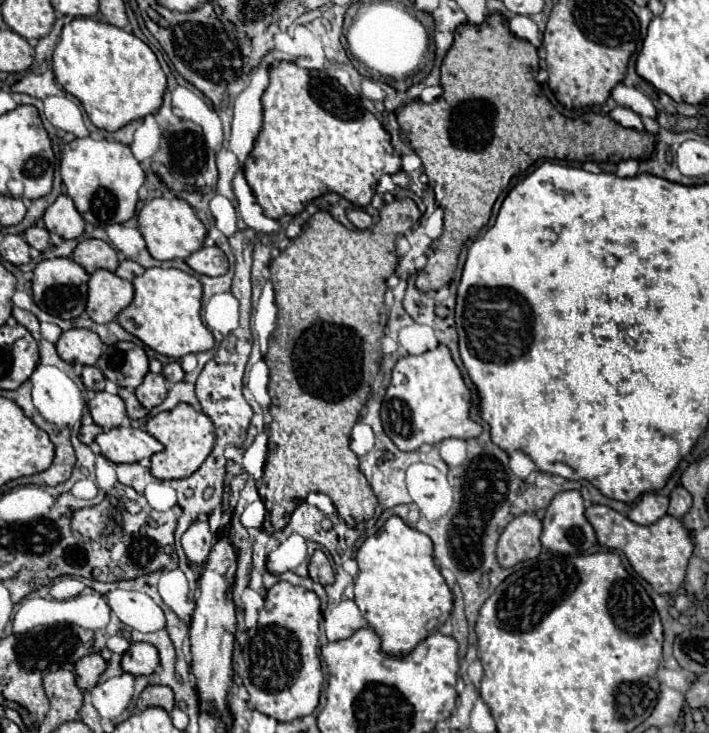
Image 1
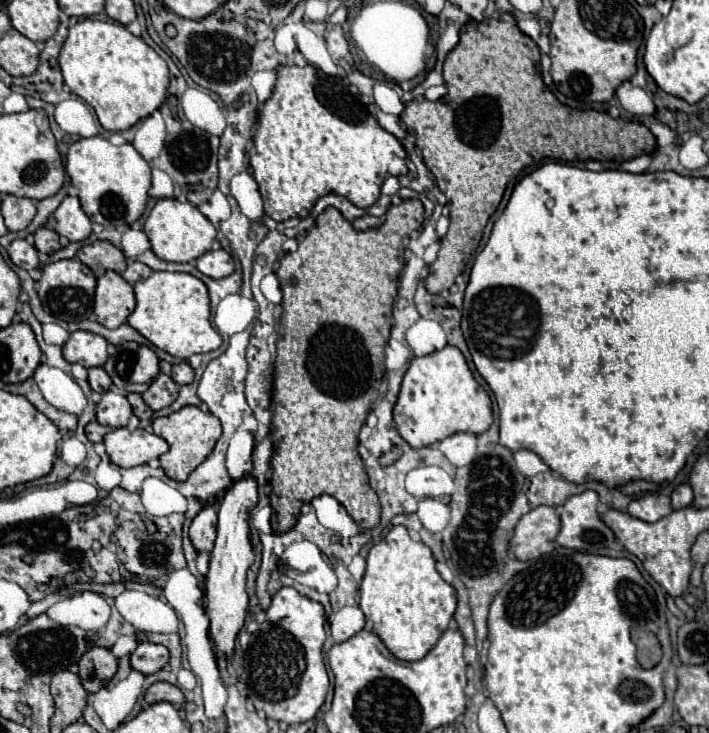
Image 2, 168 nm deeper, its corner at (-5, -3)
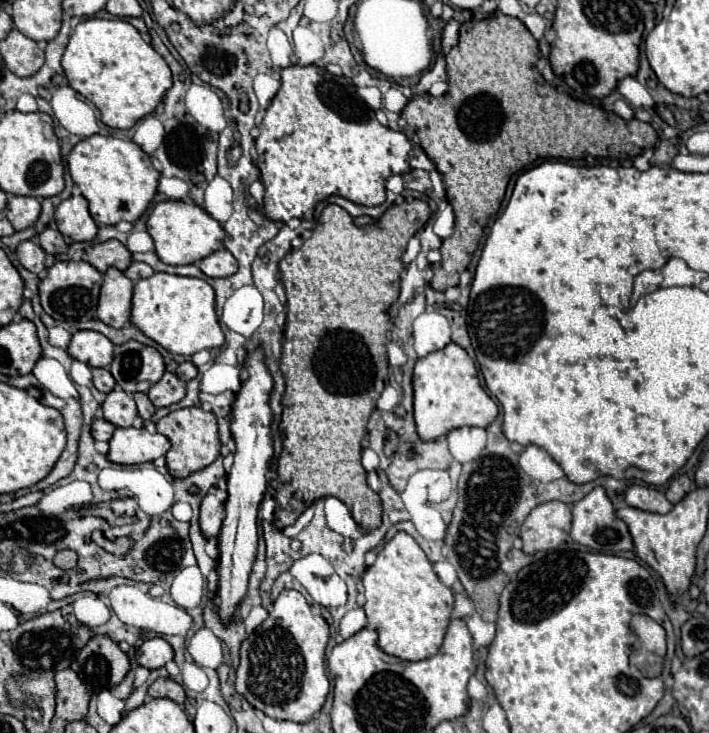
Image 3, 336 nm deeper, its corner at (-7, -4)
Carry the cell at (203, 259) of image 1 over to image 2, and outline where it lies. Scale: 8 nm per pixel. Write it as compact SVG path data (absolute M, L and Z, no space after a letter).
M210 250L196 260L196 268L210 278L224 278L234 272L234 260L226 250Z

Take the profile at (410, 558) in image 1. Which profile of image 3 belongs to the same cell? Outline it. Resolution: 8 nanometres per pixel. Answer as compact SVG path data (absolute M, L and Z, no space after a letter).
M398 531L382 547L374 565L364 571L362 583L368 629L378 633L382 651L404 661L422 661L440 649L454 609L454 595L438 579L426 553L408 533Z

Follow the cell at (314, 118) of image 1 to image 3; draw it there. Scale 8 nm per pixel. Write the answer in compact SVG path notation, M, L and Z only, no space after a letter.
M292 65L292 67L286 67L282 69L282 85L276 93L276 97L272 99L270 107L266 109L264 113L264 119L260 123L260 137L256 139L256 153L258 153L258 169L260 169L260 181L264 183L264 215L272 221L280 221L280 223L286 223L290 221L292 217L298 217L298 219L310 219L314 215L314 207L318 201L330 197L330 195L340 195L340 197L346 197L358 205L366 205L366 207L376 207L380 203L384 203L386 199L386 179L390 175L404 175L404 173L410 173L410 141L406 139L406 135L402 131L392 131L384 125L378 123L374 111L364 103L364 99L356 93L356 87L348 83L346 77L336 77L336 75L330 75L326 69L320 69L316 65L308 65L308 67L302 67L302 65Z

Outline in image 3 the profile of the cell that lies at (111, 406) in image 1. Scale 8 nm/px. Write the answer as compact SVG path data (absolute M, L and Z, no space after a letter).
M114 389L106 395L106 401L102 403L102 413L104 419L116 427L130 427L134 417L138 415L134 399L122 389Z

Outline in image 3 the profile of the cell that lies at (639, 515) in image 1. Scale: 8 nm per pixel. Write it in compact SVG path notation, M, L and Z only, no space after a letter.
M642 485L628 487L624 501L626 501L626 505L630 505L634 509L660 513L660 515L664 515L666 511L672 509L672 503L666 499L664 493L660 493L660 491L652 489L652 487L642 487Z

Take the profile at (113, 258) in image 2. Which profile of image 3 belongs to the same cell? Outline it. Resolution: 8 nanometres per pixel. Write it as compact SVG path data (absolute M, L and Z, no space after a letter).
M116 239L86 247L82 259L88 261L90 265L94 265L100 273L104 273L108 267L116 267L116 269L124 271L132 263L130 251Z

